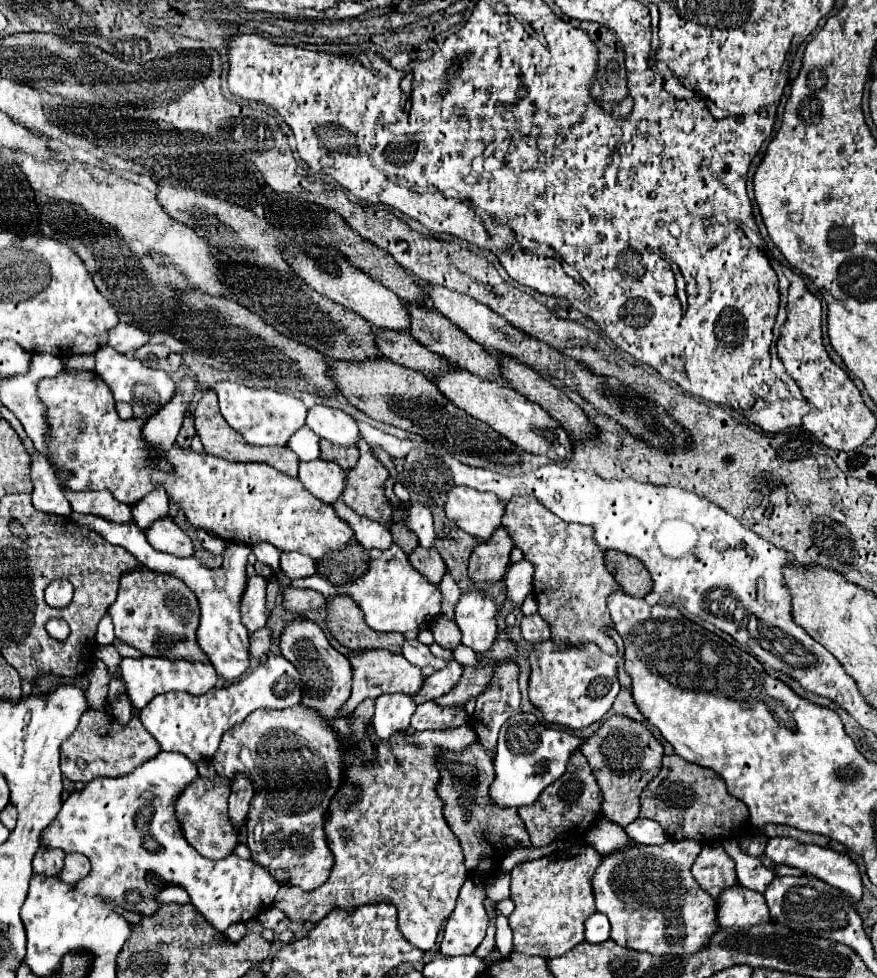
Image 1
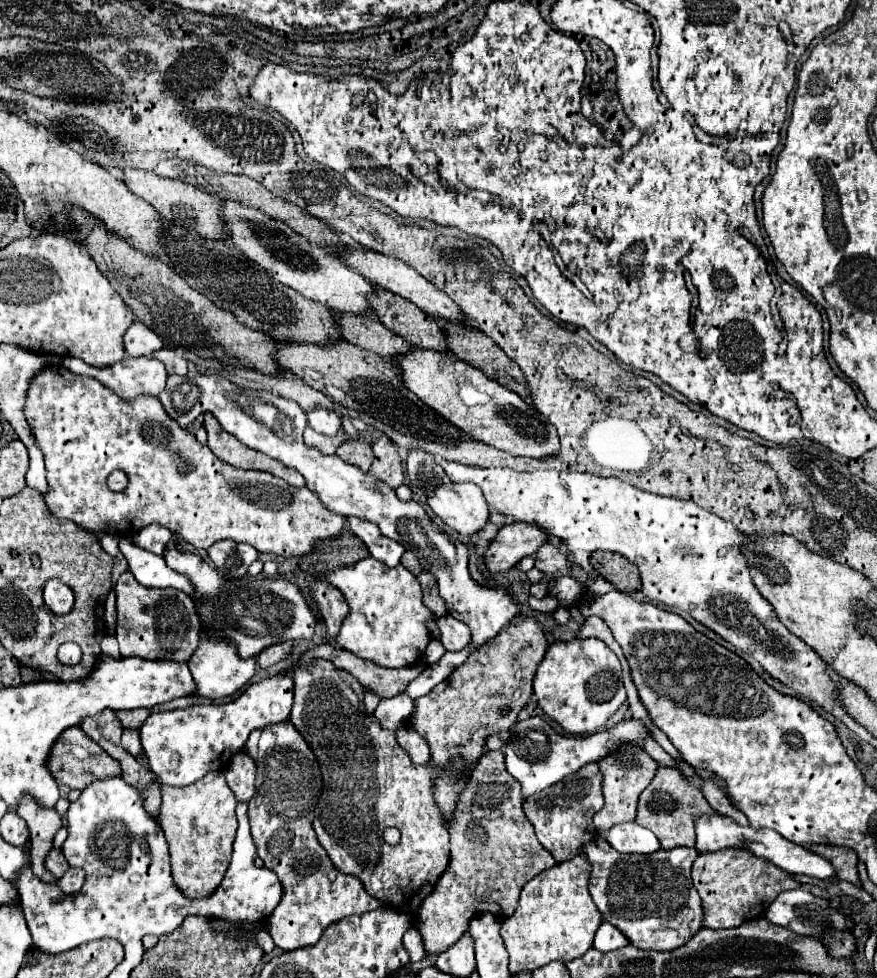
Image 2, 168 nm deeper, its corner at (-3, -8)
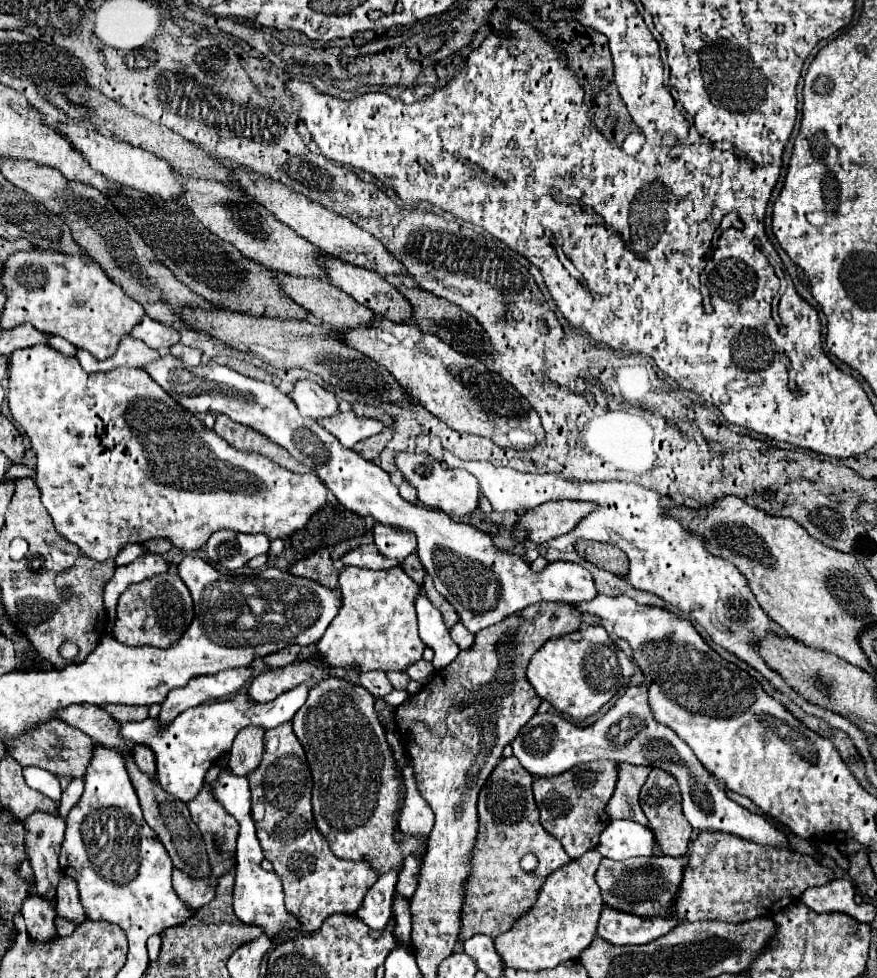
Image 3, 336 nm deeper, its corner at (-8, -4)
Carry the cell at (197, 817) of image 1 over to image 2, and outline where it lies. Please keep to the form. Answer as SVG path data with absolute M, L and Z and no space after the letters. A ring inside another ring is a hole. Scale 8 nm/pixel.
M208 772L186 788L162 786L162 830L170 846L174 884L186 898L206 898L220 886L236 838L236 798L222 772Z

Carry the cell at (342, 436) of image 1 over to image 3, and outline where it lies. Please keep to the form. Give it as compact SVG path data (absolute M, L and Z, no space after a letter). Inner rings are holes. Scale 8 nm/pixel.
M299 380L289 394L293 402L297 404L299 412L303 416L309 416L313 420L333 416L337 412L337 398L333 392L321 388L313 380Z

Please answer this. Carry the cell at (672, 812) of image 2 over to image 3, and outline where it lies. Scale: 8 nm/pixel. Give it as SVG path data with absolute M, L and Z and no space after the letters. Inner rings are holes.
M653 768L647 782L641 788L641 798L639 800L641 800L643 812L649 820L649 826L657 836L661 852L669 854L669 856L685 854L687 848L689 848L689 840L693 838L693 828L687 822L687 818L683 816L683 808L679 804L679 784L677 784L677 780L671 774L663 772L659 768Z

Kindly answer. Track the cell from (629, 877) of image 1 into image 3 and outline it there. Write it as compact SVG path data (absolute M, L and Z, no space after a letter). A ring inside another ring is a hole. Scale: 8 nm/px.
M687 854L683 856L635 856L623 862L601 858L597 870L597 884L601 888L603 902L609 908L635 914L635 916L663 916L671 918L675 896L683 880L683 868L687 868Z

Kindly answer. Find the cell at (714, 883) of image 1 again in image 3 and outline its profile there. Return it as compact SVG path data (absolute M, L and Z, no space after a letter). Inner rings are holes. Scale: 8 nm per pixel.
M701 832L697 840L689 844L687 854L691 860L681 882L675 914L689 922L747 922L759 916L773 918L787 908L787 904L799 900L809 886L821 886L833 880L833 872L811 856L759 846L723 832Z

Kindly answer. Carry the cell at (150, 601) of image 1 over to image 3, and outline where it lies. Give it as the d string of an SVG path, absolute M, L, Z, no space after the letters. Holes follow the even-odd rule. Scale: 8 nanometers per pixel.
M175 570L165 574L153 576L139 584L131 584L123 596L119 596L117 604L117 620L113 622L113 636L127 644L127 646L155 646L155 648L169 648L177 640L181 640L183 632L189 628L193 620L193 600L177 576Z

